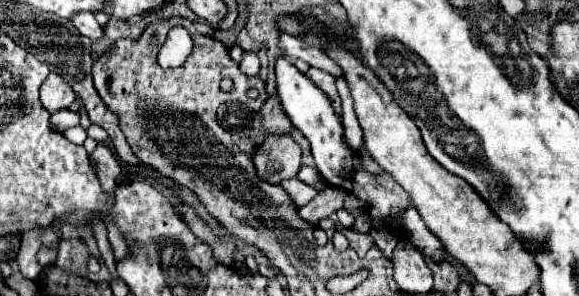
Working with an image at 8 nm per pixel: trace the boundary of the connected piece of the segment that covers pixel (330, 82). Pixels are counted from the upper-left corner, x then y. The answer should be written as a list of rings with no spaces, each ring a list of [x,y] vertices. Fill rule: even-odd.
[[[308,69],[306,77],[310,81],[314,81],[314,85],[318,89],[322,89],[330,99],[332,99],[332,107],[336,111],[338,117],[342,117],[342,101],[340,101],[340,95],[338,95],[338,89],[336,89],[336,79],[332,75],[328,75],[326,71],[320,71],[320,69]]]

